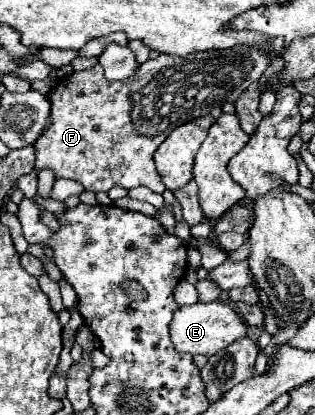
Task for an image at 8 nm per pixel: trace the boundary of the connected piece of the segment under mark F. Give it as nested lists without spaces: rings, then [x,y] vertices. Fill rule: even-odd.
[[[240,45],[234,49],[214,53],[190,53],[190,57],[174,57],[162,53],[158,59],[150,59],[144,65],[140,65],[134,71],[134,75],[130,75],[126,81],[106,81],[100,65],[94,65],[92,69],[86,71],[74,71],[72,75],[58,81],[54,93],[50,95],[52,123],[48,125],[46,133],[42,133],[42,137],[34,143],[36,149],[34,171],[52,169],[56,177],[76,179],[78,183],[84,185],[86,191],[92,193],[110,191],[116,185],[124,189],[144,185],[156,193],[164,193],[166,187],[162,185],[160,175],[152,161],[152,155],[158,149],[158,145],[178,125],[208,115],[214,107],[222,107],[224,97],[226,103],[234,103],[250,87],[250,83],[262,77],[262,73],[270,67],[272,57],[274,57],[272,53],[262,53],[262,49],[250,49],[250,45]]]

